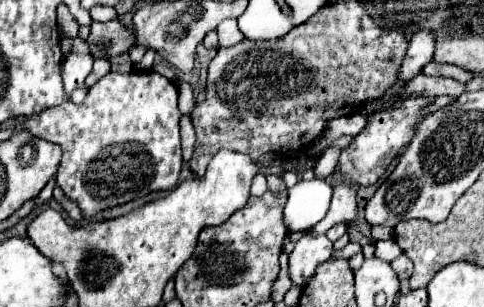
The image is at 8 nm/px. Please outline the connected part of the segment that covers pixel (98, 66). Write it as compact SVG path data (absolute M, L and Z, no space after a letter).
M98 59L98 61L94 61L94 69L92 69L92 73L88 75L88 79L86 79L86 87L90 87L98 77L106 75L108 69L110 69L110 63L108 63L106 59Z

